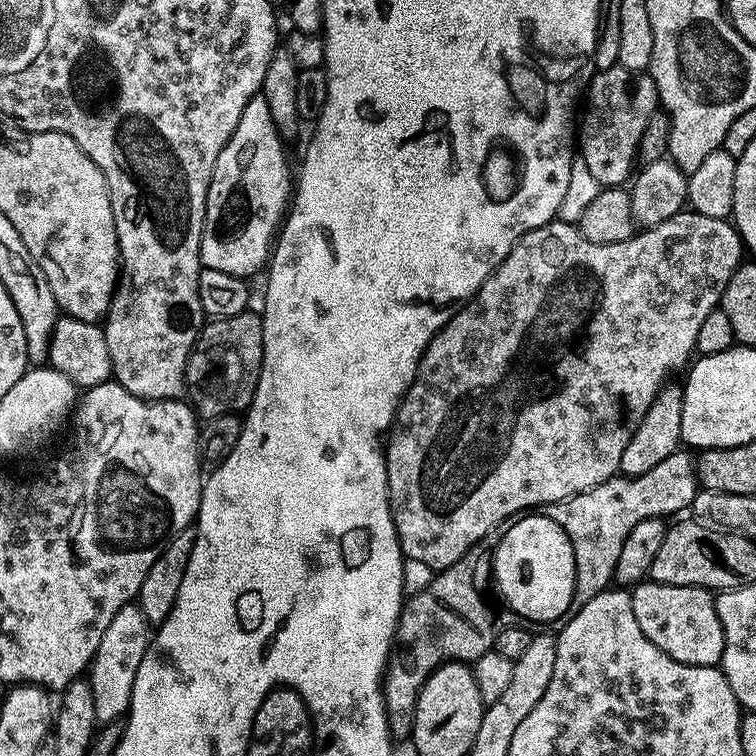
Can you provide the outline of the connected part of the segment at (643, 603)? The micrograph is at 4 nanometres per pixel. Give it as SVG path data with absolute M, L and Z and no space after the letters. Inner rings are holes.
M648 578L635 585L631 589L631 593L634 618L638 618L638 626L642 626L642 634L646 634L646 638L650 638L650 642L654 642L654 646L658 646L658 650L662 650L670 658L690 666L711 668L719 665L724 653L724 630L713 593L709 589L659 584L657 580Z

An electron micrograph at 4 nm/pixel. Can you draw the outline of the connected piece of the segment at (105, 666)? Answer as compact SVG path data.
M139 603L122 606L122 610L114 614L110 626L106 626L106 634L102 634L102 642L98 642L96 656L90 665L90 683L94 690L95 712L99 723L112 722L127 713L132 700L134 678L138 674L138 666L142 666L142 658L149 643L150 625Z

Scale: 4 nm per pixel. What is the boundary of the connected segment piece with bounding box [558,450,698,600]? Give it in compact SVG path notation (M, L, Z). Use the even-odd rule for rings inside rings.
M678 450L670 454L670 458L658 462L654 470L648 470L640 477L617 474L612 479L571 497L570 502L561 503L558 519L568 531L572 545L576 547L576 558L580 566L577 597L589 600L613 583L622 546L626 546L626 538L630 538L630 530L634 530L638 522L669 518L668 516L683 508L684 511L691 509L697 491L698 477L693 453Z

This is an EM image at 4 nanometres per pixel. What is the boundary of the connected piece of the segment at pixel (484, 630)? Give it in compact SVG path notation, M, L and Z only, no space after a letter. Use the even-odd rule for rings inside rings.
M499 531L486 534L466 555L458 558L454 566L437 571L432 577L432 587L407 597L404 610L400 614L398 643L395 645L394 655L388 661L383 679L384 702L388 705L388 723L392 725L393 737L411 737L418 694L435 668L449 662L474 662L482 654L493 651L498 634L506 624L505 609L498 599L498 589L492 575L492 553L500 538Z

